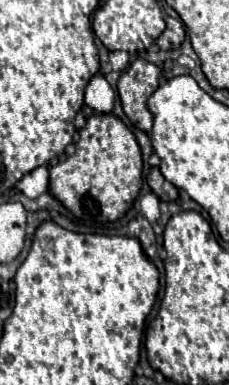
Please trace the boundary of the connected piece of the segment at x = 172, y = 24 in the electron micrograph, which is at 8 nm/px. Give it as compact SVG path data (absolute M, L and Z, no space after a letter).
M166 16L166 30L164 34L156 40L156 44L160 46L160 50L174 50L174 48L180 48L180 44L184 42L186 38L186 30L184 30L184 24L176 18L170 18Z

